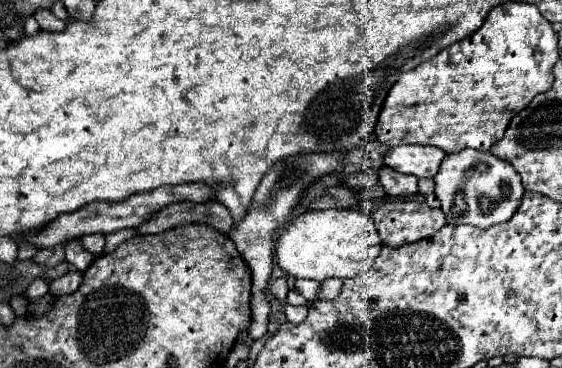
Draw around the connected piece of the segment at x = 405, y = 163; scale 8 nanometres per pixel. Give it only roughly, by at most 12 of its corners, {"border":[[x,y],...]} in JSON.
{"border":[[430,145],[388,149],[398,173],[432,179],[446,153]]}

